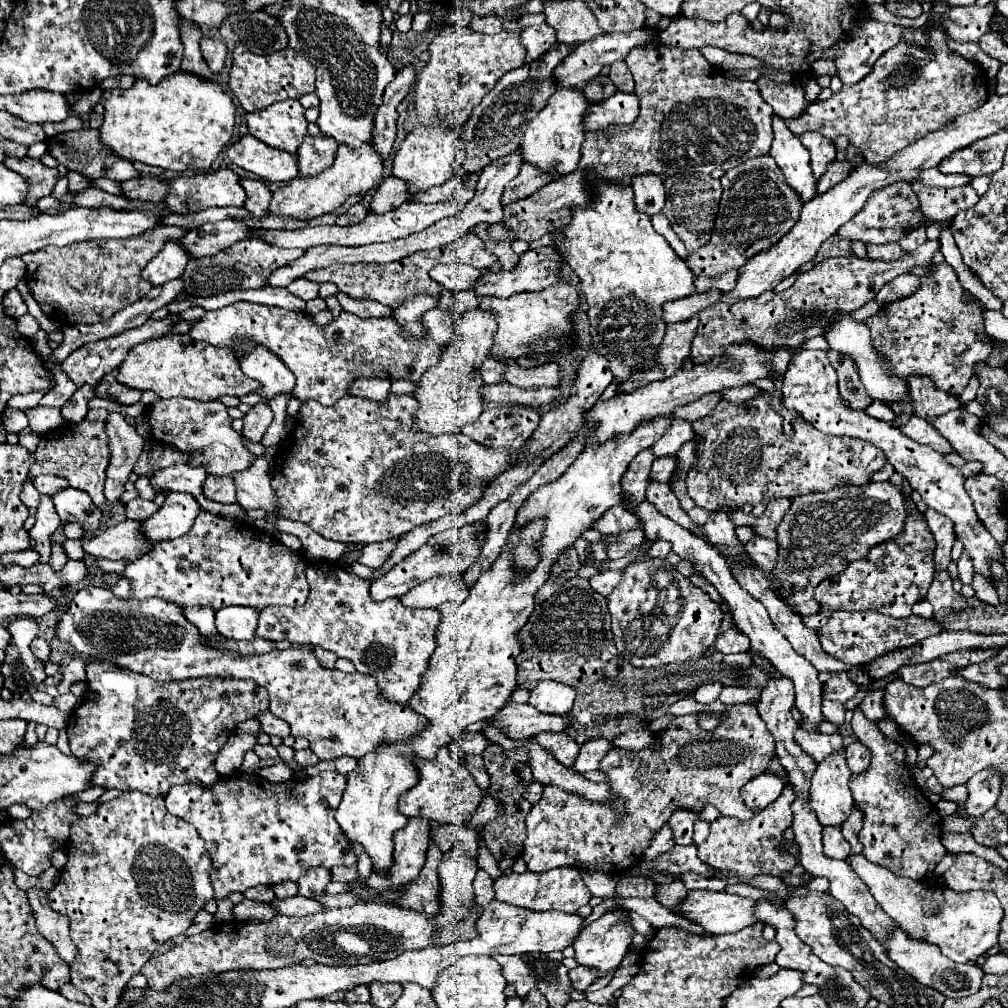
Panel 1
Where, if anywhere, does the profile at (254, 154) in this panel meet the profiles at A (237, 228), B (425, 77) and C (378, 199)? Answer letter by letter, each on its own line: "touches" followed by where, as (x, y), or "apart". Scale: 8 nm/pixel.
A: apart
B: apart
C: apart

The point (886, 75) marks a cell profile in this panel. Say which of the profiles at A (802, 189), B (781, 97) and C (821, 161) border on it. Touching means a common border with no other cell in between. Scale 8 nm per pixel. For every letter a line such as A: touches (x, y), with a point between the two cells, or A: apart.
A: touches (789, 129)
B: touches (799, 114)
C: touches (819, 133)

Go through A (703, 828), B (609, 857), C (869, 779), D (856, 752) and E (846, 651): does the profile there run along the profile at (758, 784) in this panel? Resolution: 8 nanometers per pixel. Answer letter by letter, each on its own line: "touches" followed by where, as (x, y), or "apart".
A: apart
B: touches (743, 786)
C: apart
D: apart
E: apart

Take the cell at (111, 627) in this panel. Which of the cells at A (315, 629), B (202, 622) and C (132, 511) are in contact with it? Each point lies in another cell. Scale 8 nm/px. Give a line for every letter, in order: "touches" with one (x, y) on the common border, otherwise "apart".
A: touches (379, 688)
B: touches (194, 625)
C: apart

